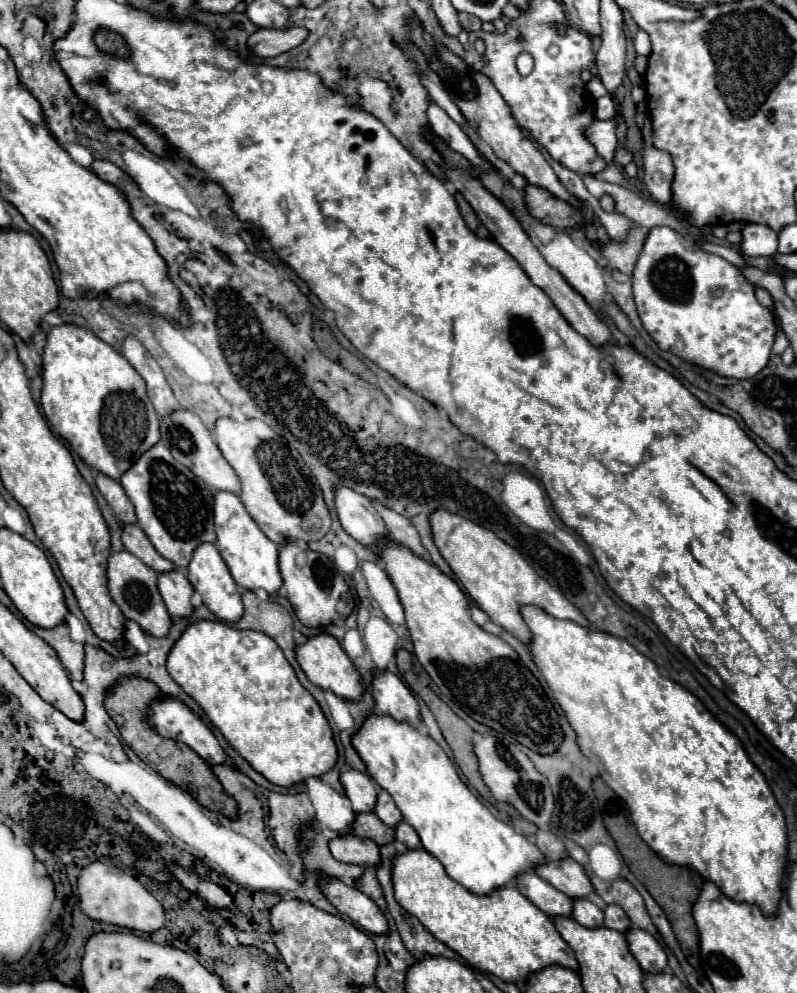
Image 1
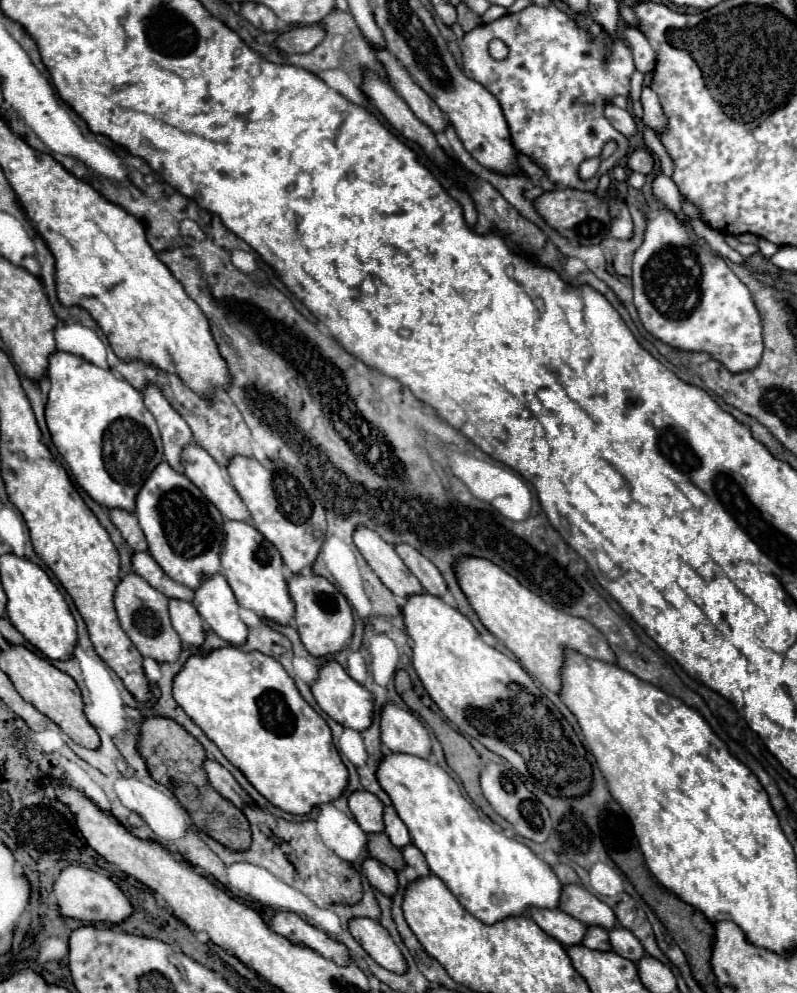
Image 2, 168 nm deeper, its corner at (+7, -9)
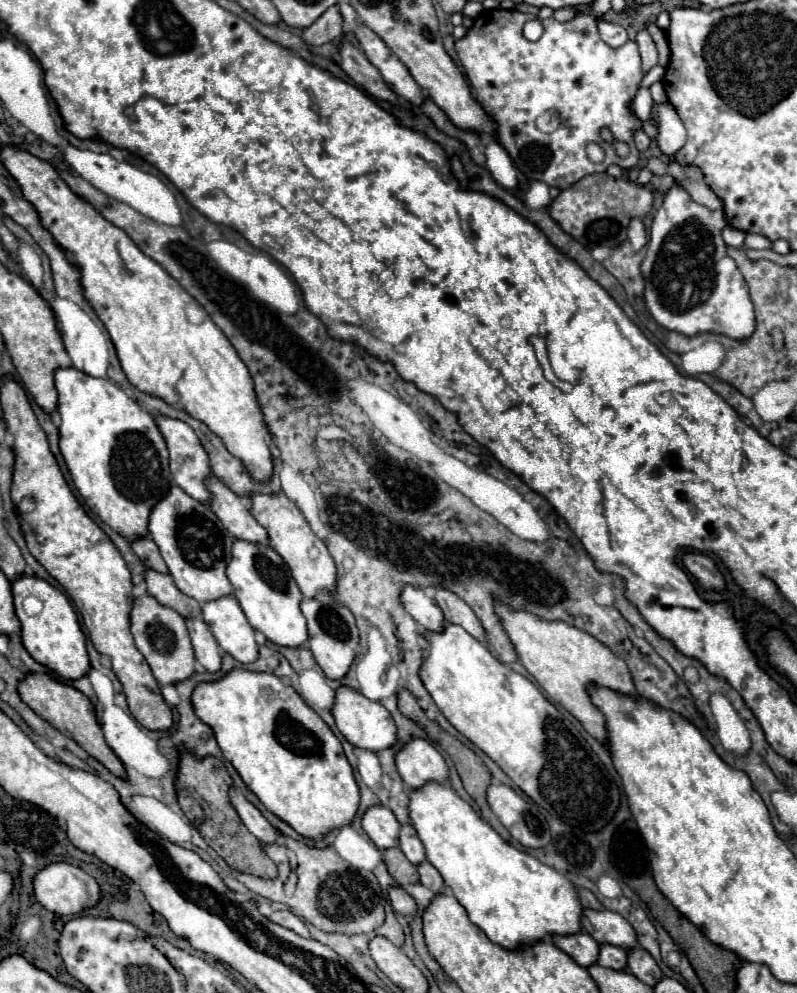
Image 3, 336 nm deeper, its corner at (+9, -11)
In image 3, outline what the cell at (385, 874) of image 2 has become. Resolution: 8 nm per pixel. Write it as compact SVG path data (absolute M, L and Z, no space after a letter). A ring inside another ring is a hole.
M394 886L388 890L388 898L392 902L394 912L402 914L402 916L414 916L416 914L416 902L410 894L406 894L406 890L402 890L400 886Z

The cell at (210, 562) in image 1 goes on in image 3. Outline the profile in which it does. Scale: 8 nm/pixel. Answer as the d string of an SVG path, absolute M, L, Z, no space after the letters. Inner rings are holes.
M224 596L202 604L202 618L210 626L220 648L234 660L240 664L250 664L258 658L254 630L234 596Z

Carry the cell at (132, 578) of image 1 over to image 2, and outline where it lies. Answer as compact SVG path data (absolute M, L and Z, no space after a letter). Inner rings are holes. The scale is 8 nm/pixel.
M126 574L120 578L116 592L114 592L114 604L116 604L116 614L122 624L122 630L128 634L132 644L138 648L142 656L150 656L160 662L172 662L178 658L182 642L178 634L174 634L174 628L170 626L170 618L166 614L166 602L168 598L154 590L144 578L138 574Z

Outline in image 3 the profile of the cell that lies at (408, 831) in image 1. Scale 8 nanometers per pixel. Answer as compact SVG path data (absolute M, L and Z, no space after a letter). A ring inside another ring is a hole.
M422 862L418 866L418 872L420 872L420 882L430 888L434 894L442 894L444 892L444 880L440 876L440 872L430 864L430 862Z

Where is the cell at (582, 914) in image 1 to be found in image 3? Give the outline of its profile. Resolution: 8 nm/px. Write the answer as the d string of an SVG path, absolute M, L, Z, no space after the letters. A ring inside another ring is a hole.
M610 944L600 946L598 964L612 970L628 970L628 952L624 952L622 948L612 948Z

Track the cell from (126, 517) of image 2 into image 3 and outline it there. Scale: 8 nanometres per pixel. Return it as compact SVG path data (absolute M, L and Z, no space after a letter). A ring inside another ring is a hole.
M152 538L134 540L134 542L130 542L130 546L138 554L138 558L144 562L146 568L156 570L160 574L168 574L168 566L164 564L164 560L160 556L160 550L158 550L158 546L156 546L156 542Z

